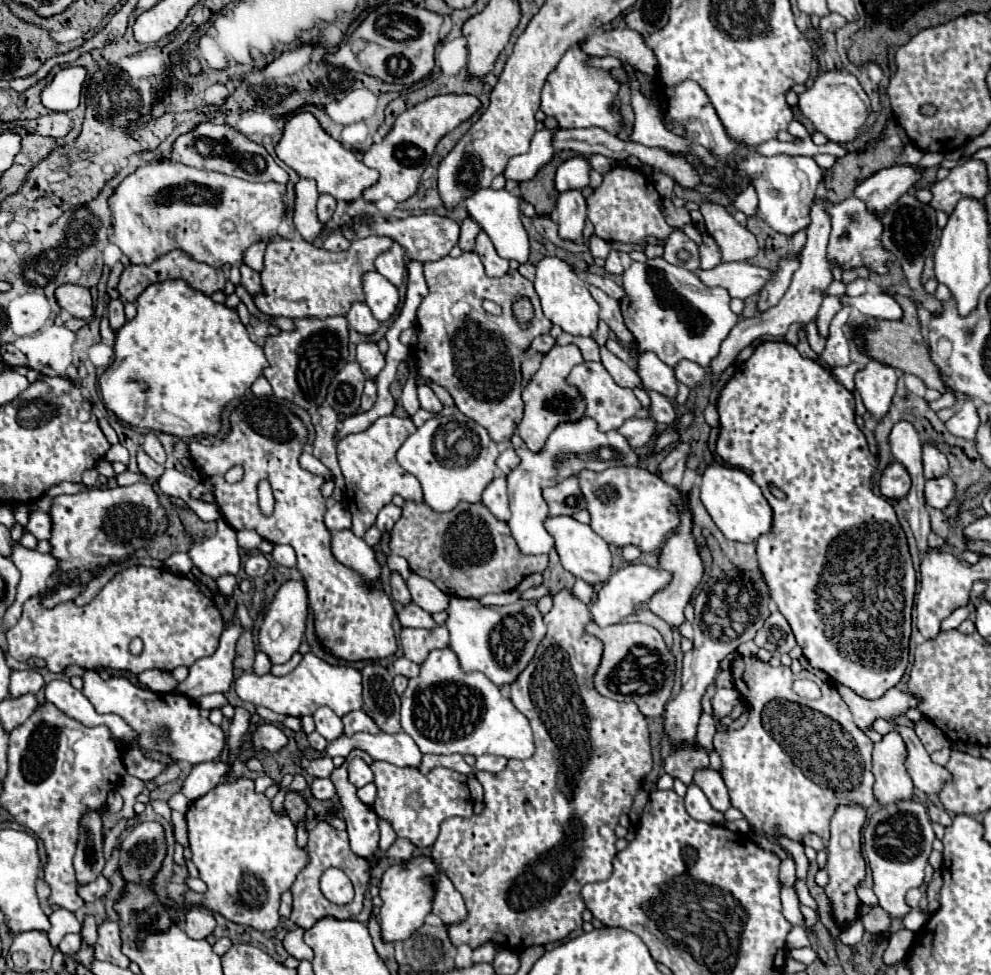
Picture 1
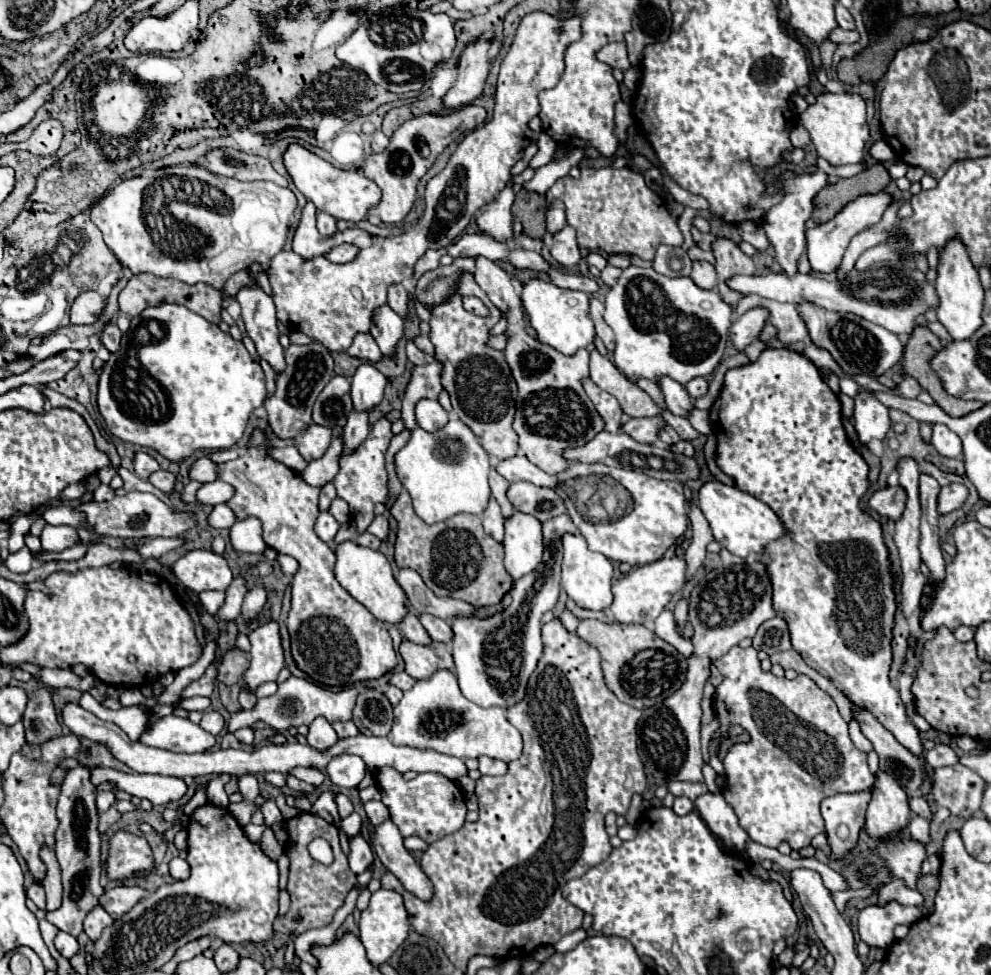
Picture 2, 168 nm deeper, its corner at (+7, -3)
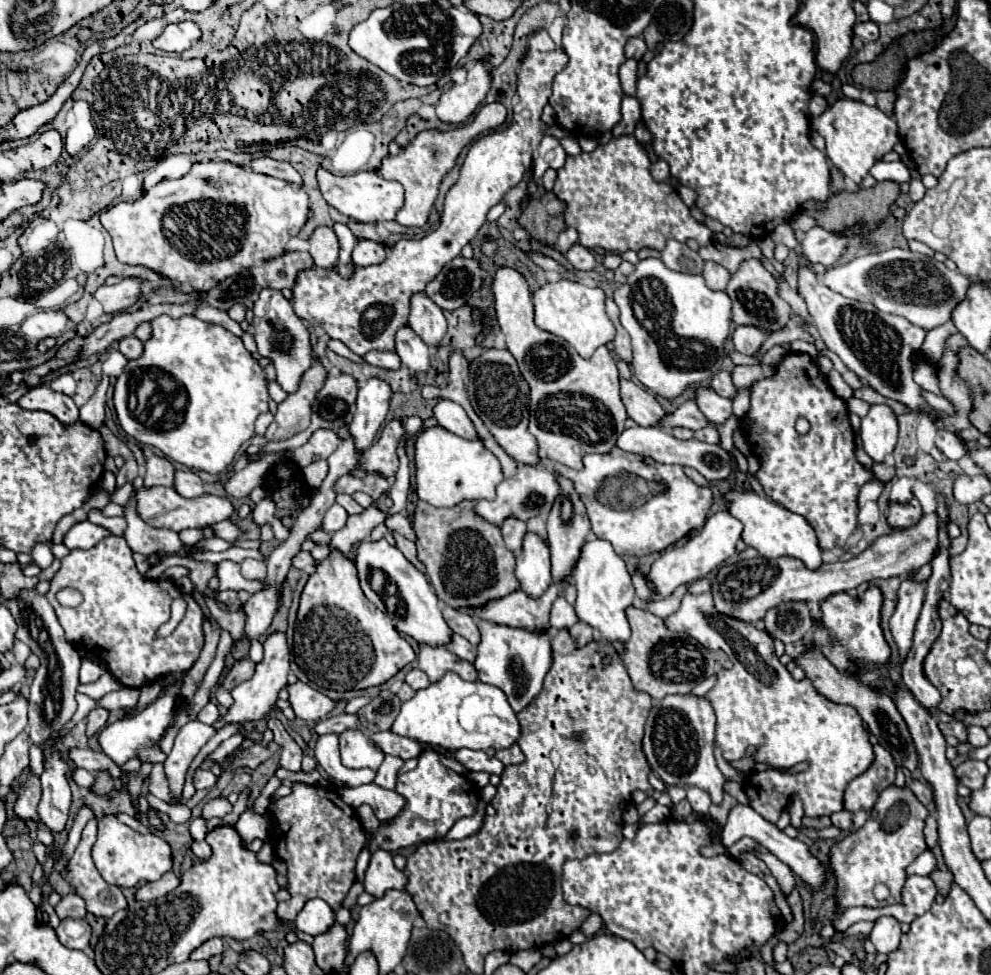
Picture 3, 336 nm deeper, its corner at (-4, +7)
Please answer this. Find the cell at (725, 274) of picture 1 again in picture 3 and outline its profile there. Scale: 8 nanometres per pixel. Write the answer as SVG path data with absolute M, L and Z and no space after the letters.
M887 249L857 257L847 265L827 269L819 275L819 281L843 297L873 303L879 311L905 317L923 329L933 329L949 321L951 309L965 299L965 291L971 285L971 279L959 271L951 271L937 259L909 249Z

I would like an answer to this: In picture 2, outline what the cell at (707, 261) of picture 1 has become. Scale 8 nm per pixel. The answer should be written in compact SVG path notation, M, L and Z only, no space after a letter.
M696 261L690 273L690 279L700 287L700 289L714 289L716 287L716 271L710 263L700 263Z

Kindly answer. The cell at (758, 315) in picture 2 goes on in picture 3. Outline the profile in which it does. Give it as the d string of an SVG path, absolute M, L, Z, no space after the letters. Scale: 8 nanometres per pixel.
M737 325L733 333L733 345L743 355L753 355L765 341L765 331L757 325Z

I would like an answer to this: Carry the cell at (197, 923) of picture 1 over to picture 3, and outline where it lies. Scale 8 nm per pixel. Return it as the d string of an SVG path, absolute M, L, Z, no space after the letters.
M213 937L213 939L209 939L209 941L205 941L201 947L197 947L193 953L191 953L191 959L209 959L209 957L213 957L213 955L217 955L217 953L221 953L223 951L223 941L219 939L219 937Z

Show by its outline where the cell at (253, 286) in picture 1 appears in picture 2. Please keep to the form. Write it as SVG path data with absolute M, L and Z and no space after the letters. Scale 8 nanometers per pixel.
M244 287L236 299L242 305L246 333L254 341L260 359L268 361L276 375L282 373L282 369L286 369L286 359L284 347L280 345L280 331L272 297L268 297L262 289Z

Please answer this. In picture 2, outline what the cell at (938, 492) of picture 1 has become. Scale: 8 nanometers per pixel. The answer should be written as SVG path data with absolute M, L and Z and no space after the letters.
M960 483L946 485L946 487L942 487L940 497L938 497L938 511L942 515L950 513L950 511L956 511L964 505L966 499L968 499L968 489L964 485L960 485Z

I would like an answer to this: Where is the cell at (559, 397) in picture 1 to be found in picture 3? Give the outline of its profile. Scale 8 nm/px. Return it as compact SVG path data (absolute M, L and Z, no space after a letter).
M513 267L497 269L493 293L497 323L507 339L507 349L517 359L521 375L531 387L529 431L537 439L541 453L571 469L581 469L583 455L611 451L617 435L625 429L627 413L619 397L619 373L607 347L601 345L591 359L583 359L567 341L553 333L541 331L533 323L529 285Z

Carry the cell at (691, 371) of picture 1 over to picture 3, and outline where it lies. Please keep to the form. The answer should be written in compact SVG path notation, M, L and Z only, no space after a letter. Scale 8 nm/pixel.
M719 371L717 375L711 377L711 389L723 397L735 397L735 393L737 393L731 383L731 375L727 371Z

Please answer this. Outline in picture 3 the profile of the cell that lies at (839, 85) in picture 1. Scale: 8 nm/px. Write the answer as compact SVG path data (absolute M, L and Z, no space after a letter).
M837 99L833 105L825 109L825 113L813 119L813 129L827 143L827 157L831 163L857 185L869 173L871 165L881 159L883 153L893 151L893 145L899 141L895 119L887 117L879 107L865 105L855 99Z

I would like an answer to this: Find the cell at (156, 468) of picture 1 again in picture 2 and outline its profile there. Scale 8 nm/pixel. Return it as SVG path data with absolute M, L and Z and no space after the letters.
M156 471L156 473L152 473L150 475L150 483L156 487L156 489L160 489L162 493L166 493L166 495L172 495L176 489L176 477L172 475L172 473L168 473L168 471Z

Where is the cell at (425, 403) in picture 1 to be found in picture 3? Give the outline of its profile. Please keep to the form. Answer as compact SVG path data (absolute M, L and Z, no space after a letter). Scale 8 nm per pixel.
M439 399L437 405L433 407L433 417L437 419L437 423L441 427L445 427L447 431L459 435L459 437L467 437L467 439L475 439L477 431L471 423L471 419L467 417L467 413L463 411L461 405L449 401L449 399Z

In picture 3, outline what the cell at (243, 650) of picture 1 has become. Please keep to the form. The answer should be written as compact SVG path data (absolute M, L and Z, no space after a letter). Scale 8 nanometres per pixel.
M239 659L239 661L235 661L235 665L227 671L227 675L225 675L225 679L223 679L223 687L225 687L227 691L231 691L231 689L233 689L235 685L239 685L241 681L251 679L253 671L255 671L255 663L253 663L251 659Z

